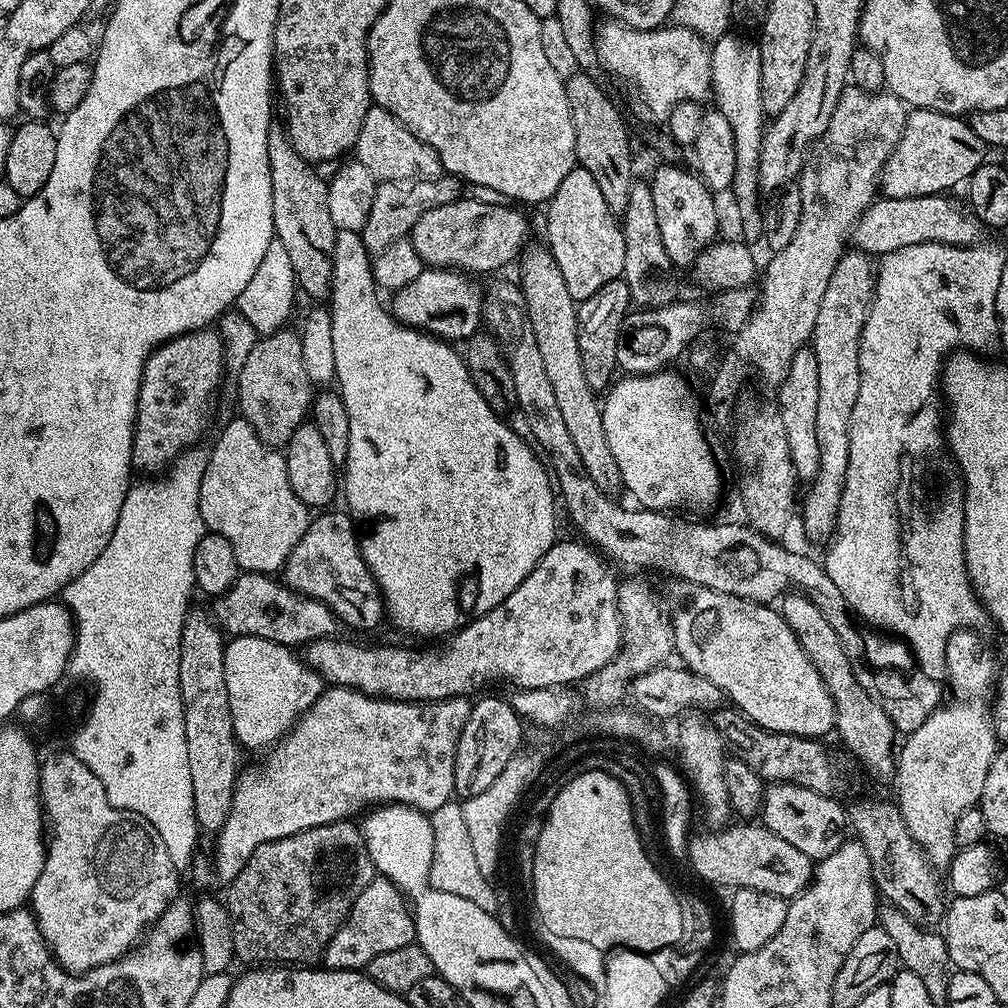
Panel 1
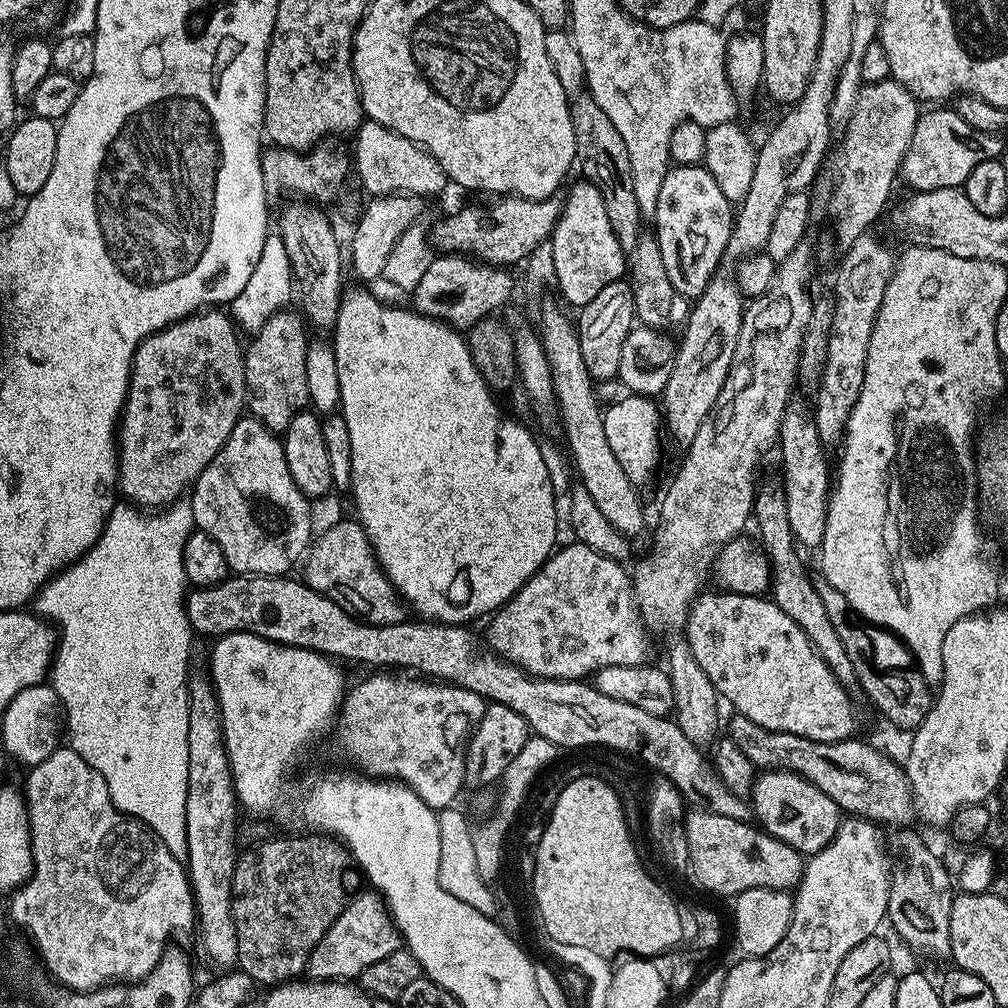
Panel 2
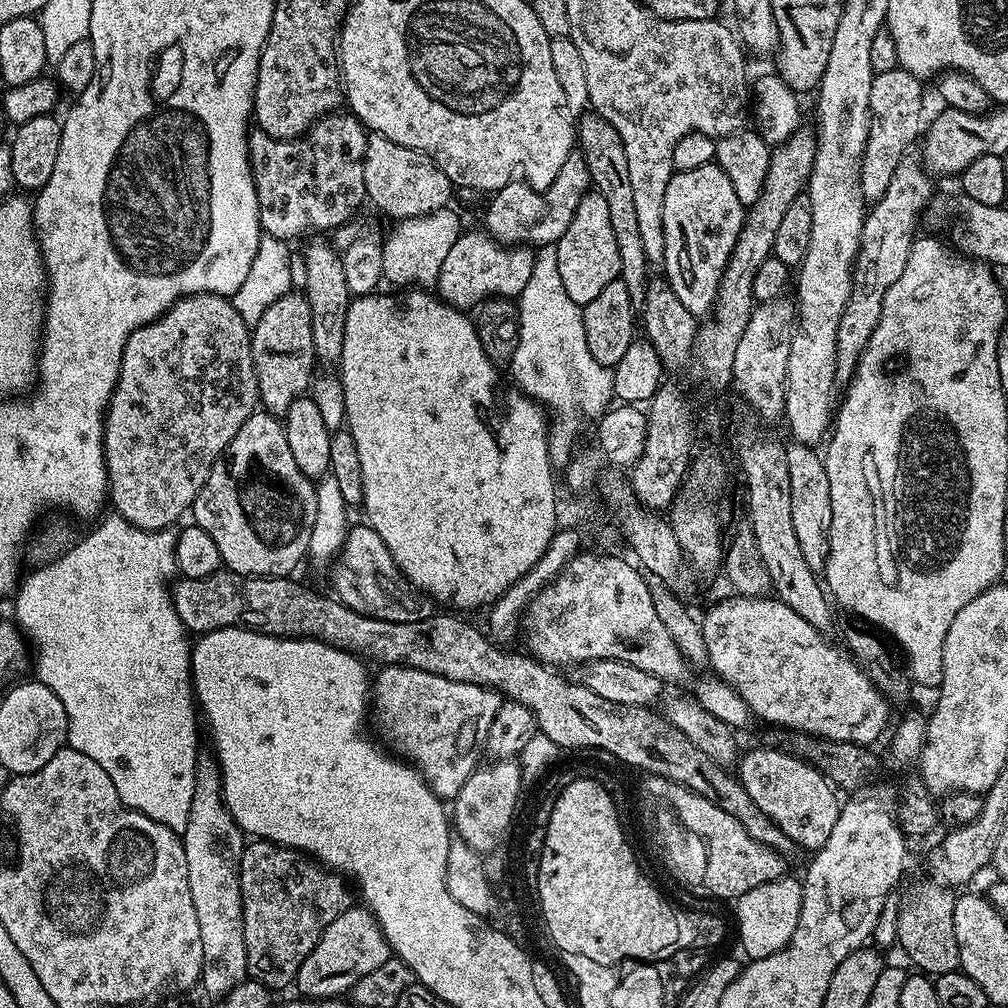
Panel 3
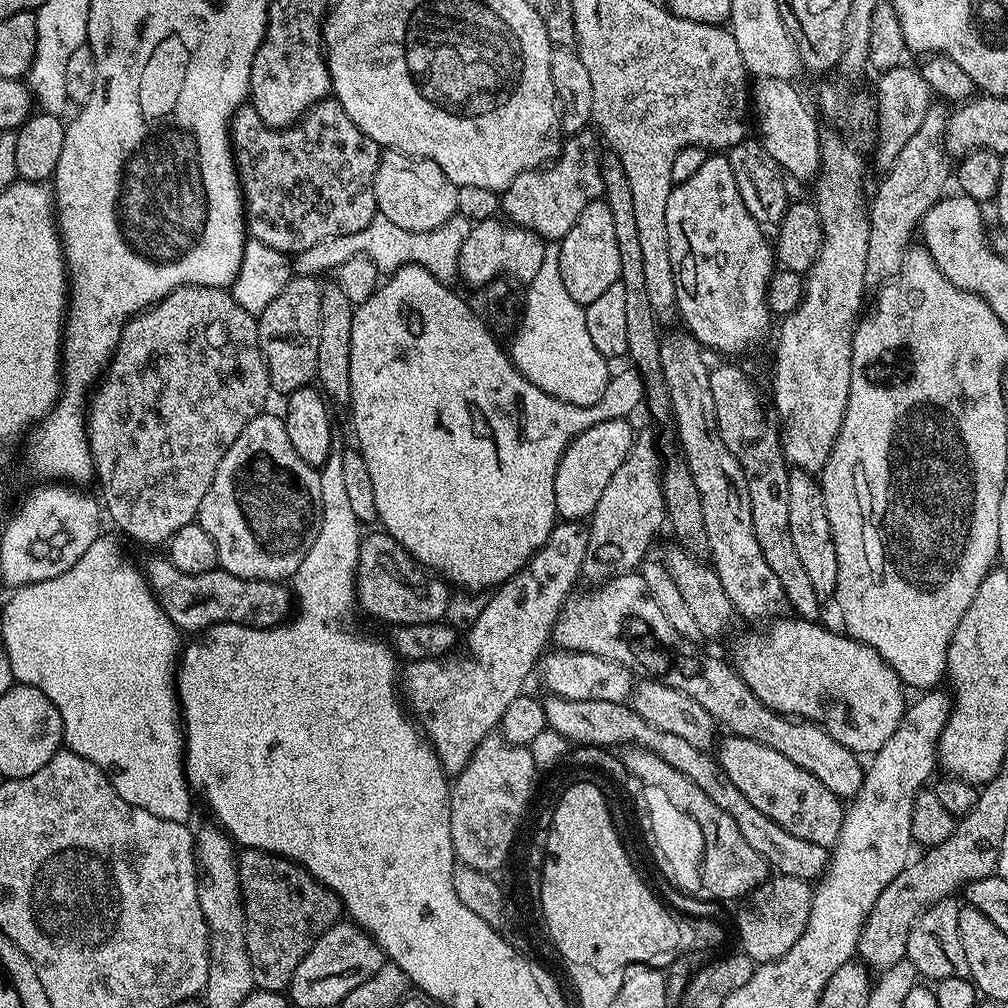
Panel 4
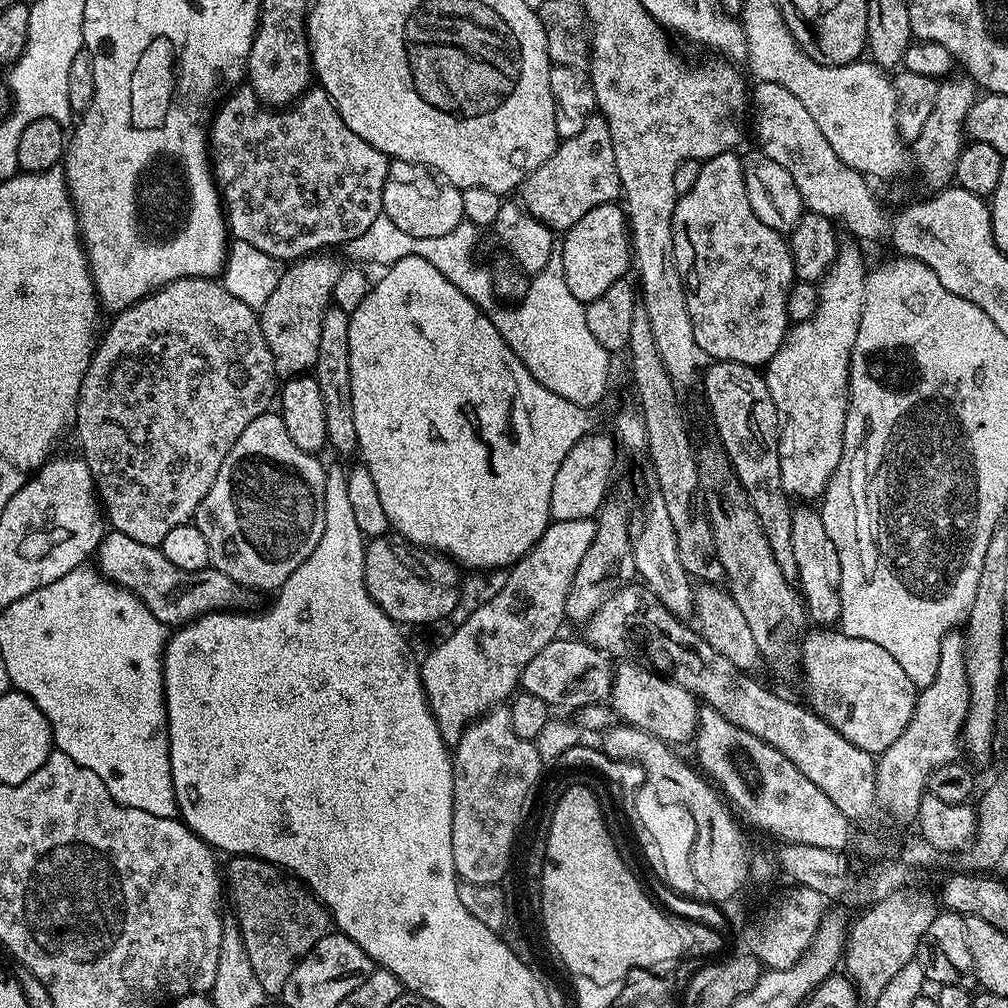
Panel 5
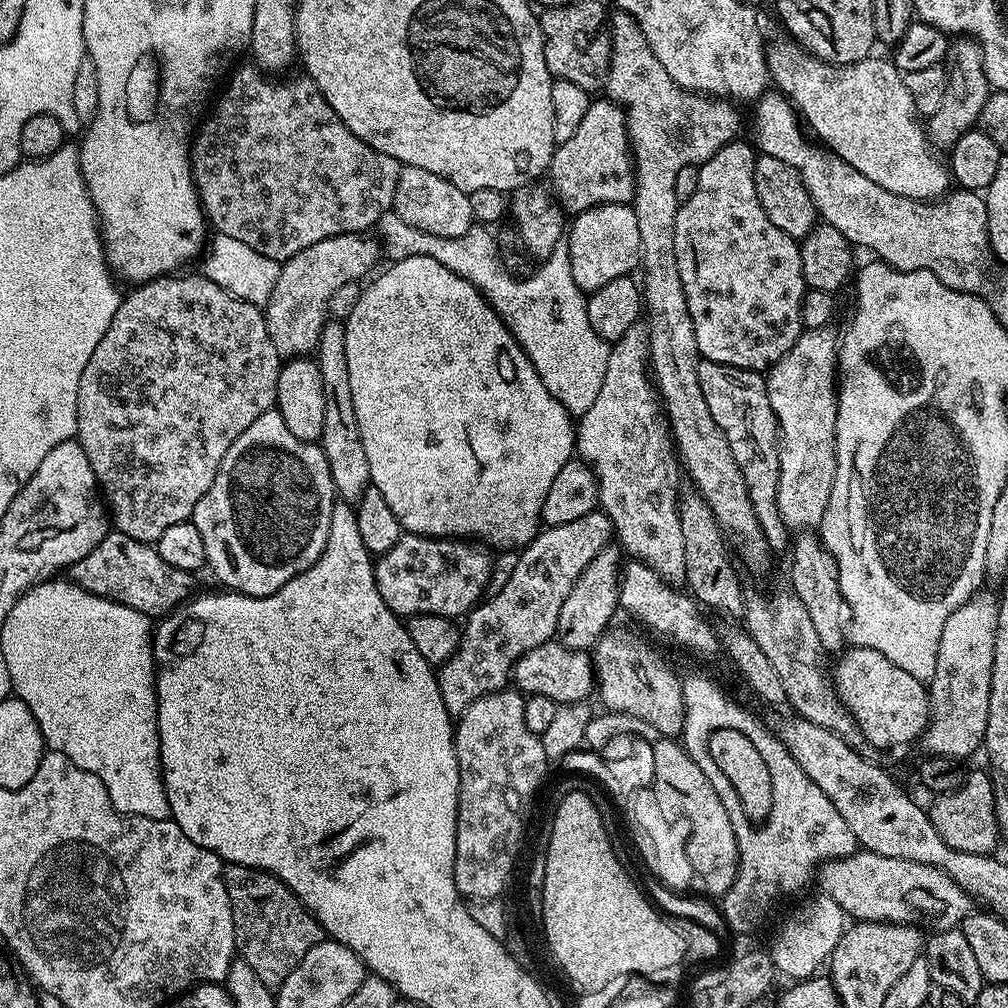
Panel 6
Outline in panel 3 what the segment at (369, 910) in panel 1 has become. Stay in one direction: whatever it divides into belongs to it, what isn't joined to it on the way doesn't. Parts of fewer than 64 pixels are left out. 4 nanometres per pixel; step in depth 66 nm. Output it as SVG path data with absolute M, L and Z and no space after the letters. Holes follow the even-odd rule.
M350 906L318 938L314 950L306 954L306 962L298 970L294 981L301 997L309 1000L330 1000L345 995L358 982L358 978L366 978L382 962L393 959L394 953L384 937L384 931L378 926L372 913L363 906Z

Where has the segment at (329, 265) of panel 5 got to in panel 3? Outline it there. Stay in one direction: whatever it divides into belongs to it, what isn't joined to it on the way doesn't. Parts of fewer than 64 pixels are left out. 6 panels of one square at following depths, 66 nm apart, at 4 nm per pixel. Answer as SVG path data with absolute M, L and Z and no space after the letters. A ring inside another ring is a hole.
M293 290L282 294L282 298L278 298L278 302L272 303L266 309L266 314L258 318L251 333L260 404L263 411L271 412L277 418L283 417L284 413L290 410L292 403L309 391L312 367L317 367L318 364L314 354L310 302L303 291Z

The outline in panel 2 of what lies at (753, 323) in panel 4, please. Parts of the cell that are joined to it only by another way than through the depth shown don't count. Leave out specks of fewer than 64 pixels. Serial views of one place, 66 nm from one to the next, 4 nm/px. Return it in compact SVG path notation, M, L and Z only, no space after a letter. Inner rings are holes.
M699 163L669 167L666 178L662 178L662 191L658 193L654 235L662 250L666 274L678 294L695 298L706 290L730 242L733 219L733 201L722 194L722 186L718 186L708 168Z

